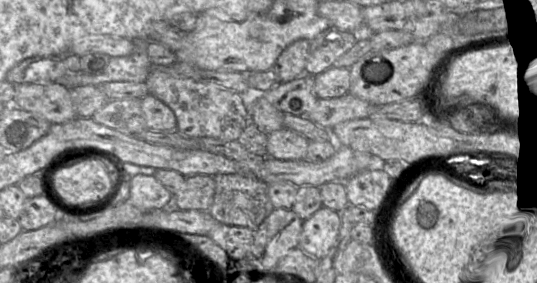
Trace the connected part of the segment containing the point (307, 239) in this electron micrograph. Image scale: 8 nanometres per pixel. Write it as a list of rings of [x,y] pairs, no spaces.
[[[321,207],[304,221],[300,248],[313,258],[323,259],[335,244],[341,225],[341,212]]]

